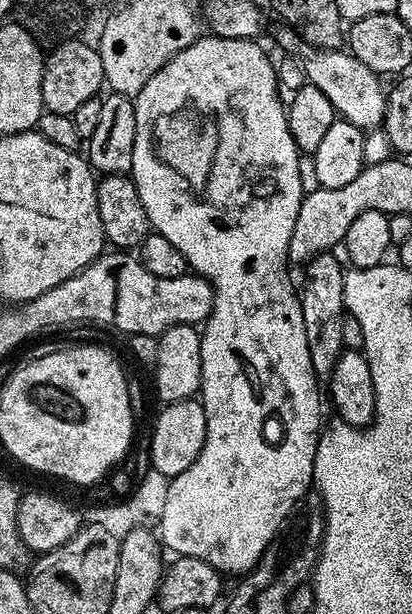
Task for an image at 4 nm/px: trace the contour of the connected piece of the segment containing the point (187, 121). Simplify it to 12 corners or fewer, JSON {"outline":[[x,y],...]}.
{"outline":[[267,48],[133,96],[151,228],[214,289],[206,436],[160,539],[266,539],[324,395],[286,272],[304,194]]}

